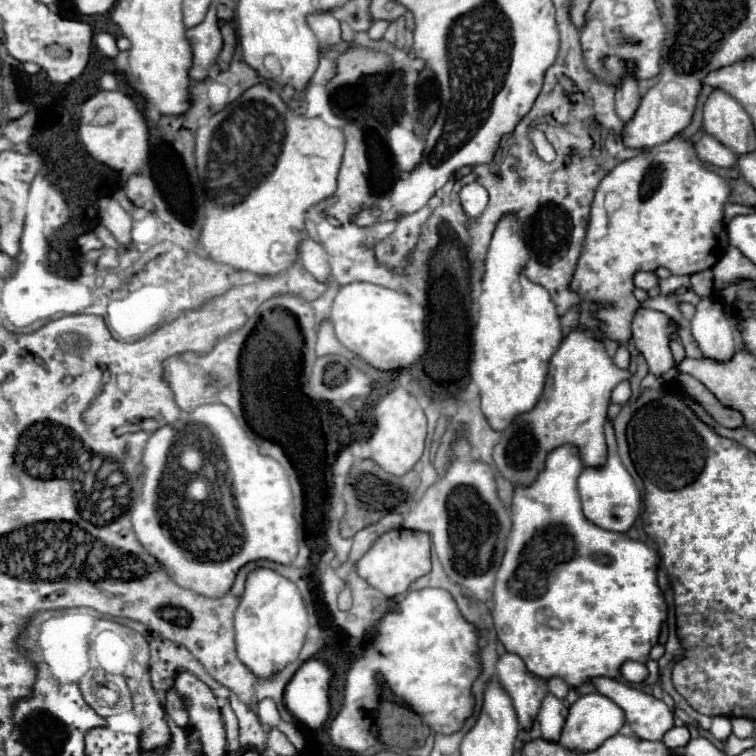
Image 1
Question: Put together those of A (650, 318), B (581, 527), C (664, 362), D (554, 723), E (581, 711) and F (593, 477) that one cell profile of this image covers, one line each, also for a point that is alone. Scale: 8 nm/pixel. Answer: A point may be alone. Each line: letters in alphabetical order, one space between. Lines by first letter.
A C
B
D
E
F

